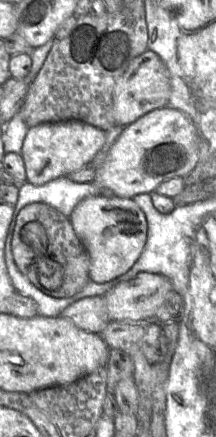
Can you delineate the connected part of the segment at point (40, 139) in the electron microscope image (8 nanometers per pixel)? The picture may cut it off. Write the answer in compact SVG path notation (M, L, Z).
M82 121L45 123L28 128L20 154L24 162L26 182L40 186L68 176L89 164L105 142L105 131Z

